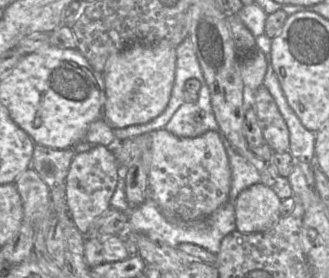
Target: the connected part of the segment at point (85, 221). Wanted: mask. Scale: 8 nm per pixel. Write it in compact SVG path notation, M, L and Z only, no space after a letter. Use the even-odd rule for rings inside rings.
M95 145L85 152L75 153L65 180L65 196L68 214L85 237L94 220L109 207L119 178L119 164L113 151L102 145Z

